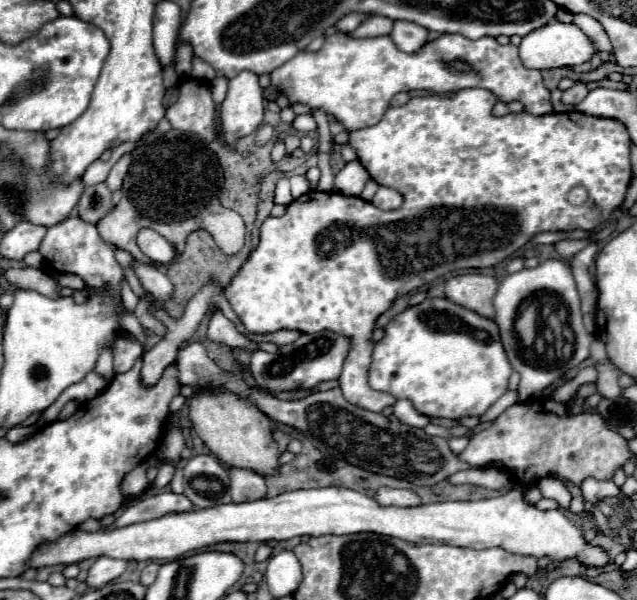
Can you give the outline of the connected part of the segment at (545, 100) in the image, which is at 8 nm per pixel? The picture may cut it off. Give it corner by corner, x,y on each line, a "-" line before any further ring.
345,33
329,35
323,43
323,47
315,53
301,51
291,61
283,63
271,73
271,83
281,93
289,97
291,103
303,103
313,109
321,109
327,115
335,117
345,125
345,129
363,129
369,125
375,125
381,121
383,113
389,107
389,101
393,95
401,91
431,91
431,93
455,93
459,89
467,87
483,87
493,91
499,101
519,101
523,103
525,111
531,115
547,115
553,111
551,103
551,91
545,87
545,81
539,71
525,69
519,61
517,47
515,45
499,45
493,37
483,37
477,41
465,39
463,35
441,35
429,43
419,53
407,55
399,51
389,35
383,37
367,37
357,39
349,37

